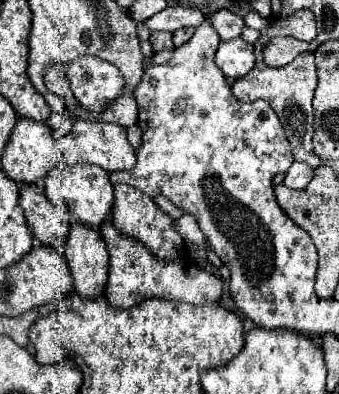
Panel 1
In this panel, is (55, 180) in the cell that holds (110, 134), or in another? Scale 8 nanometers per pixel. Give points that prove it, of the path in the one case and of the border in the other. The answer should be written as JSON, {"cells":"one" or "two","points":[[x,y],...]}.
{"cells":"two","points":[[63,162],[70,165],[81,162],[93,163],[105,169],[105,172],[109,174]]}

